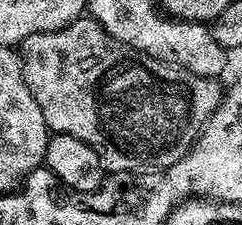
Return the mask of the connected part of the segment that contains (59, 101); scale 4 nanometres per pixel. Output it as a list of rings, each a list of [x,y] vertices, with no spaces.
[[[90,16],[78,18],[78,20],[69,23],[60,30],[25,36],[25,40],[19,43],[17,47],[17,53],[19,63],[23,69],[23,79],[33,96],[33,100],[37,100],[37,104],[41,108],[41,116],[45,116],[48,131],[77,136],[77,140],[89,144],[89,148],[93,148],[93,152],[97,152],[97,156],[103,162],[104,171],[116,174],[121,172],[158,172],[180,162],[191,151],[192,144],[199,138],[203,126],[210,120],[211,114],[219,107],[219,103],[222,102],[224,96],[224,91],[221,86],[219,90],[218,85],[220,83],[216,79],[197,76],[180,66],[165,64],[161,60],[153,60],[149,56],[121,44],[121,40],[109,36],[109,32],[105,32],[105,28]]]

